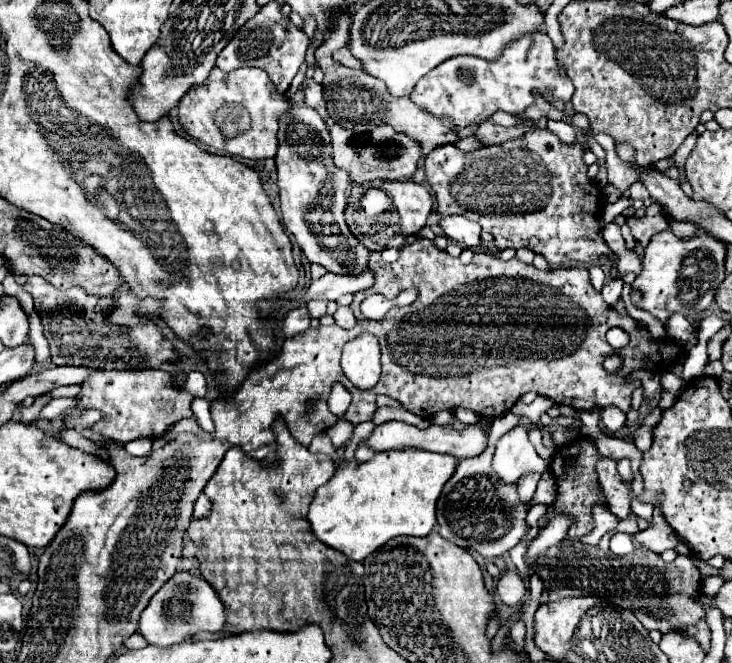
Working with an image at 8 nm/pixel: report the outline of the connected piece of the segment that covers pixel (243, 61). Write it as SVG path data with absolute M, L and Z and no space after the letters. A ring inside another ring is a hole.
M271 1L251 21L247 21L247 25L243 25L243 29L239 29L239 33L229 41L229 45L223 49L223 53L219 53L217 67L225 73L229 73L237 67L243 67L243 65L261 67L271 77L275 89L279 93L285 93L289 89L293 77L297 75L301 63L305 61L307 47L309 47L309 37L299 27L295 27L291 21L283 19L279 13L279 3Z

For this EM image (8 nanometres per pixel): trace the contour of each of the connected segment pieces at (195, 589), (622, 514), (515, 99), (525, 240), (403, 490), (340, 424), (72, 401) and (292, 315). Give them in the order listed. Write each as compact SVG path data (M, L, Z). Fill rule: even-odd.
M177 571L159 593L149 601L147 609L141 613L139 619L139 635L145 637L147 643L157 645L157 647L171 647L184 641L193 641L191 634L197 631L209 631L209 633L219 633L227 623L225 615L225 605L215 593L215 587L209 585L201 575L193 575L191 571ZM179 589L189 589L187 595L181 595ZM181 601L187 601L187 609L179 607Z
M601 457L599 465L597 465L597 473L599 473L599 483L603 493L607 495L607 505L609 511L617 517L617 519L629 519L631 517L631 507L629 507L629 489L625 485L625 481L621 479L621 475L615 469L615 461Z
M535 33L533 37L511 43L497 61L485 61L471 55L451 57L431 69L427 77L421 77L409 97L431 115L449 115L457 127L467 127L485 121L495 111L521 115L535 103L537 95L549 103L567 103L573 97L573 83L557 73L555 47L545 33Z
M537 129L515 141L481 147L471 153L461 153L453 145L443 145L425 157L425 171L437 197L439 219L455 215L473 219L483 227L483 231L495 237L495 245L499 249L529 247L531 251L541 253L553 267L591 265L601 253L605 253L613 261L611 277L617 277L617 255L605 243L601 235L603 227L599 225L599 209L605 205L605 199L599 185L587 177L587 165L581 161L581 155L583 143L565 145L555 137L545 139L545 129Z
M423 449L375 453L367 463L357 463L355 459L341 463L331 481L315 491L307 513L311 531L319 541L353 561L363 561L397 535L425 537L435 527L439 493L457 463L451 455Z
M339 419L339 421L337 421L337 425L333 425L327 433L329 433L329 437L331 437L333 445L335 445L335 447L341 447L345 441L349 441L349 439L351 439L353 429L355 429L355 425L353 425L353 423L349 423L349 421L345 421L345 419Z
M63 397L63 399L51 399L43 409L41 409L41 419L55 419L57 415L75 409L75 405L79 403L79 397Z
M305 307L293 309L283 317L283 333L285 333L287 339L307 331L309 325L311 325L311 315L309 315L309 311Z

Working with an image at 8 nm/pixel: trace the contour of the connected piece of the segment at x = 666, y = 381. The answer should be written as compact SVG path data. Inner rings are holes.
M667 371L667 373L661 375L661 387L663 387L663 391L669 391L673 395L679 395L685 387L685 381L679 379L677 375L673 375L671 371Z

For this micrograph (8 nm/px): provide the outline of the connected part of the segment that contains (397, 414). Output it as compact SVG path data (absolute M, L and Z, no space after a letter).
M379 407L379 409L375 411L375 415L373 415L373 423L375 423L375 425L379 425L379 423L383 423L383 421L391 421L391 419L401 419L401 421L411 423L411 425L415 425L415 427L429 427L429 425L431 425L427 419L417 417L417 415L413 415L413 413L405 411L405 409Z

